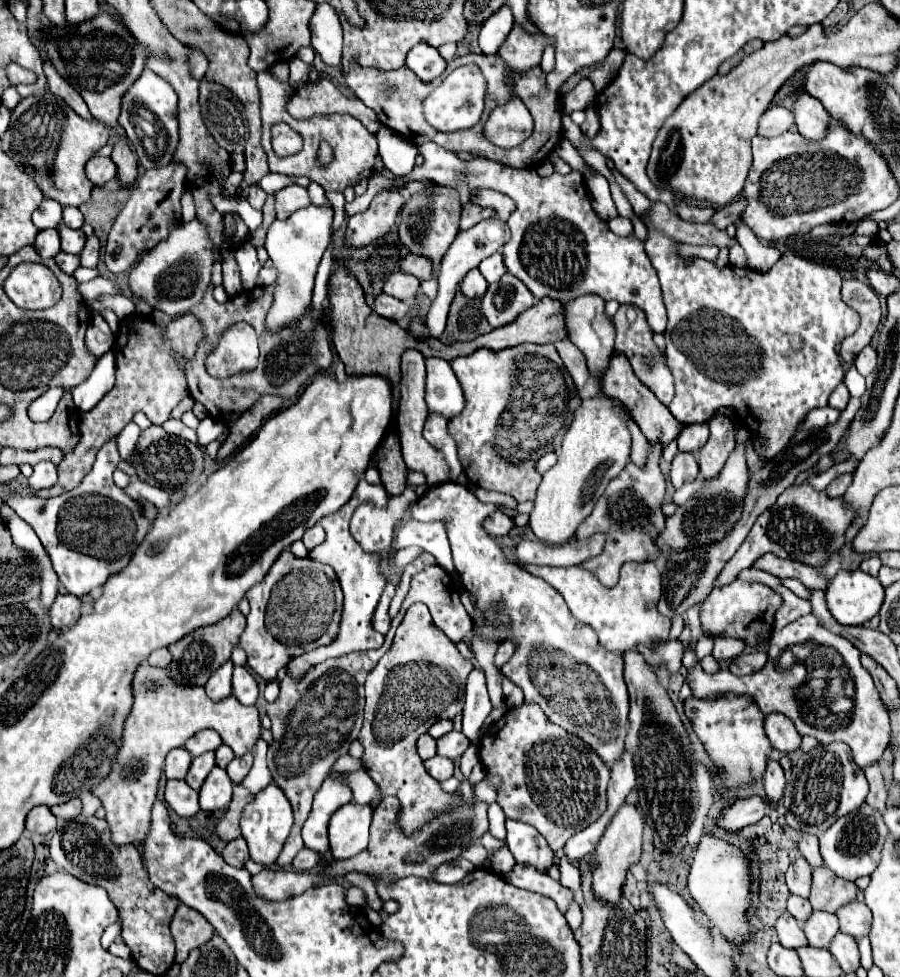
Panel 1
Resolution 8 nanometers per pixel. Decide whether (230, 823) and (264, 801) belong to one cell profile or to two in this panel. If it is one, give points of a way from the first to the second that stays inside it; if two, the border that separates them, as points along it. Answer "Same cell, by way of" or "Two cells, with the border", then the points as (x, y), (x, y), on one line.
Two cells, with the border (242, 836), (240, 821), (244, 809), (247, 807), (247, 804), (251, 803), (252, 797)

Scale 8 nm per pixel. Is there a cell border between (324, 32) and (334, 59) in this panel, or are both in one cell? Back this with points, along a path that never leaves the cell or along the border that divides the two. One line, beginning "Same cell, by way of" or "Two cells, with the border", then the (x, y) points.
Same cell, by way of (323, 46)

